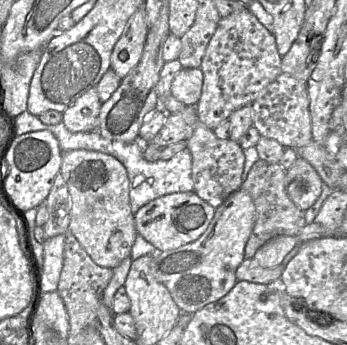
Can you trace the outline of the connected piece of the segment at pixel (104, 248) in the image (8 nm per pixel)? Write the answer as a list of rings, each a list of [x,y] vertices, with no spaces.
[[[91,150],[62,152],[60,174],[70,194],[71,233],[99,266],[114,269],[131,256],[137,236],[135,214],[131,211],[126,168],[114,156]]]

